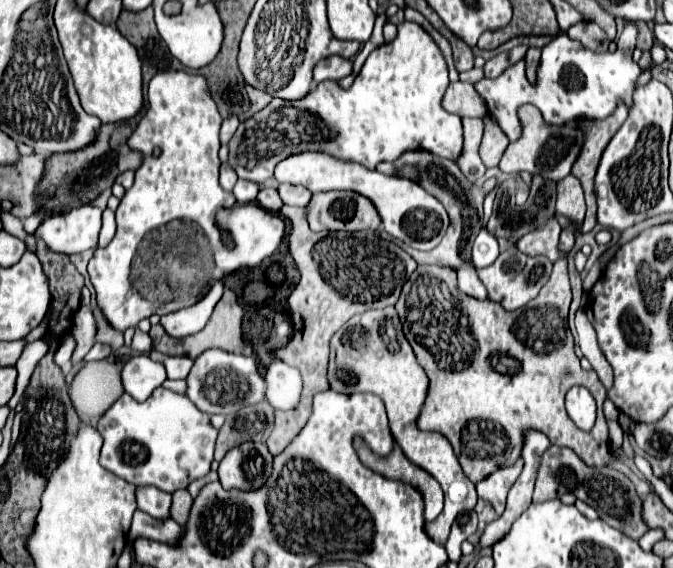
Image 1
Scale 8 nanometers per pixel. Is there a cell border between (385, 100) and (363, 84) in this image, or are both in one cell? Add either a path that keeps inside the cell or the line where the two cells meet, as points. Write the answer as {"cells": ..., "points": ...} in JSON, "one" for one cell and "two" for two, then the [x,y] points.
{"cells":"one","points":[[387,98]]}

